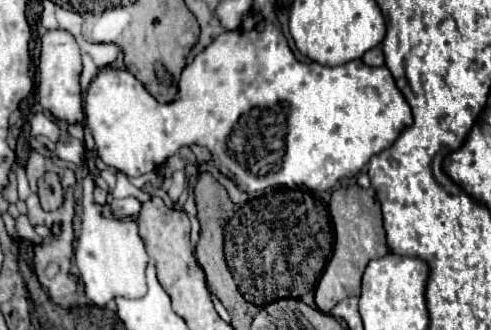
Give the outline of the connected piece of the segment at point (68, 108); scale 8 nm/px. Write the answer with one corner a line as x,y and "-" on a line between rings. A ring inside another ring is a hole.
50,30
42,36
42,52
38,64
38,98
42,108
48,108
54,118
66,124
82,124
84,108
82,108
82,88
80,88
82,60
80,48
66,30

